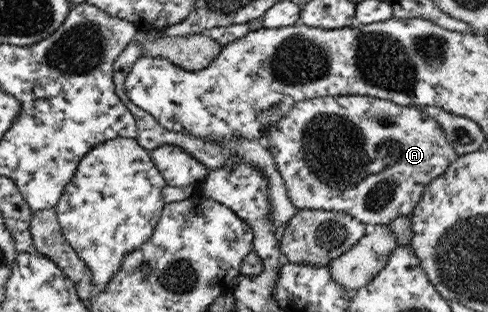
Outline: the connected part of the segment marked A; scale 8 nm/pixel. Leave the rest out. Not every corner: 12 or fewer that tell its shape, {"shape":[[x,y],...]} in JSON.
{"shape":[[296,102],[262,132],[294,207],[410,216],[457,158],[418,106]]}

